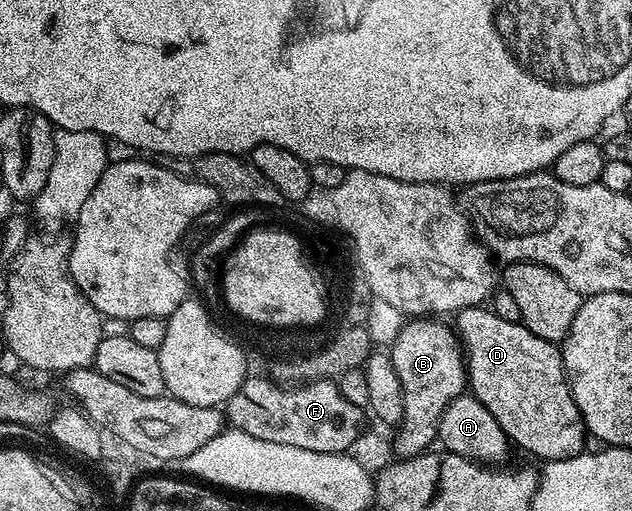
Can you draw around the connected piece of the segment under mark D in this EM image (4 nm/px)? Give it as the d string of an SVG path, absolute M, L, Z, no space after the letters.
M485 306L465 308L456 313L455 320L455 331L467 357L468 391L479 402L483 402L487 410L491 410L495 422L503 426L510 441L516 447L518 444L523 451L538 456L541 462L569 459L580 453L586 447L587 433L579 406L575 406L575 398L569 389L569 378L565 375L560 347L552 340L531 334L531 330L527 330L522 323L503 322L503 318L499 318Z

